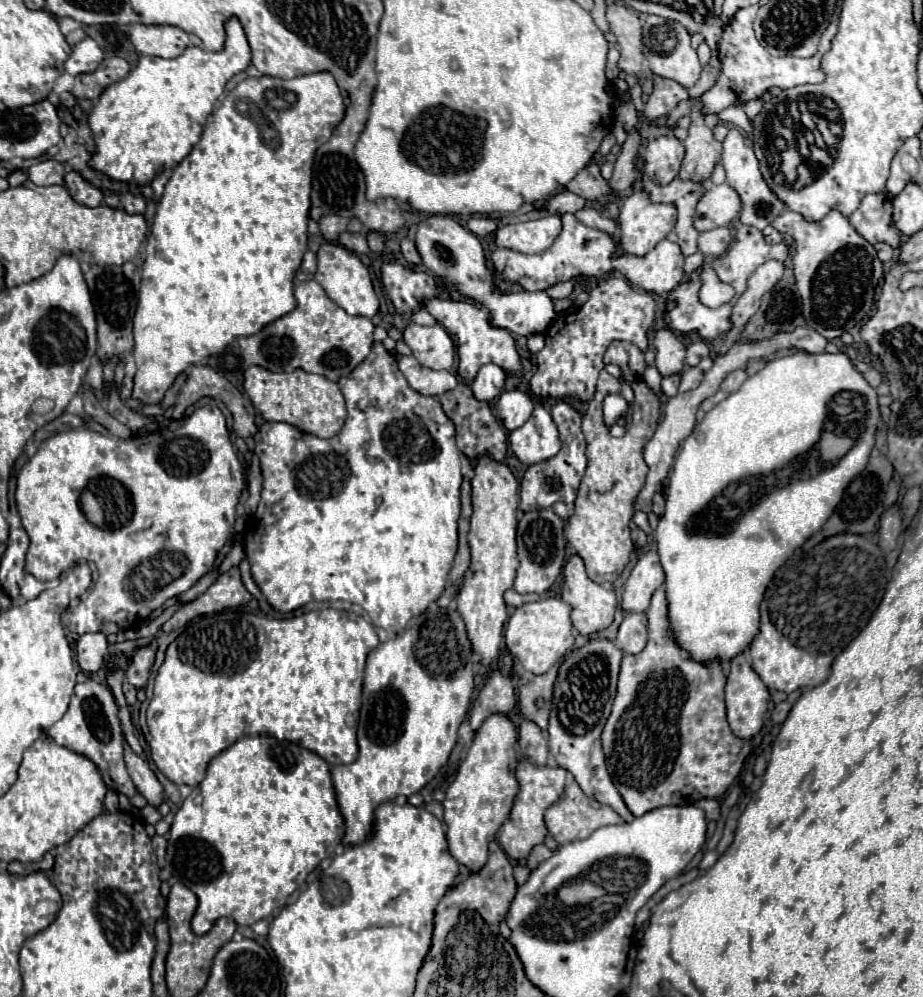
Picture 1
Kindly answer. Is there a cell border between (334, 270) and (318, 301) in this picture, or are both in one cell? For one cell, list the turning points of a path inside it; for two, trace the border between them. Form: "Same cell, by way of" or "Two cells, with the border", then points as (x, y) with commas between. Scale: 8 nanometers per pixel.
Two cells, with the border (315, 279), (324, 288), (328, 298), (340, 306), (340, 308), (343, 308), (348, 314), (367, 316), (372, 319)

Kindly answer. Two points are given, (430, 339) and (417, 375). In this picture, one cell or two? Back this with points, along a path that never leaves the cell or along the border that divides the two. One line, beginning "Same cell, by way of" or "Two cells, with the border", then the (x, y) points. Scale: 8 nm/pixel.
Two cells, with the border (412, 355), (426, 368), (437, 371), (454, 370)

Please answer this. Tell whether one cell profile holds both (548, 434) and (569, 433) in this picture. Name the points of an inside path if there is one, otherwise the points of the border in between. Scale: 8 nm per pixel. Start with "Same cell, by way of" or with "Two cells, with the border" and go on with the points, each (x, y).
Two cells, with the border (524, 468), (548, 460), (548, 458), (553, 458), (560, 451), (561, 440), (558, 427), (552, 418), (548, 406)

